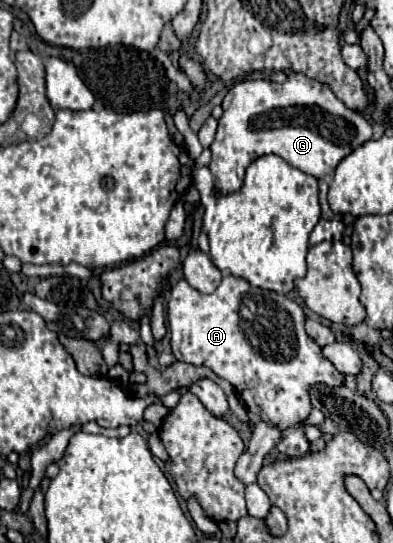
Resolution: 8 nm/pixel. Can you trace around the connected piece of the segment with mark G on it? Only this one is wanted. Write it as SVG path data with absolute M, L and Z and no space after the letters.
M290 73L286 83L272 83L262 79L248 79L236 83L228 95L222 101L222 117L218 121L218 131L214 137L214 143L210 145L212 161L210 171L214 175L214 191L220 195L236 193L244 183L244 171L246 167L262 157L262 155L278 155L284 161L288 161L292 167L314 175L318 179L324 179L334 173L338 163L348 157L354 149L364 145L372 139L372 125L354 109L348 109L336 95L330 91L328 85L308 79L302 73Z

